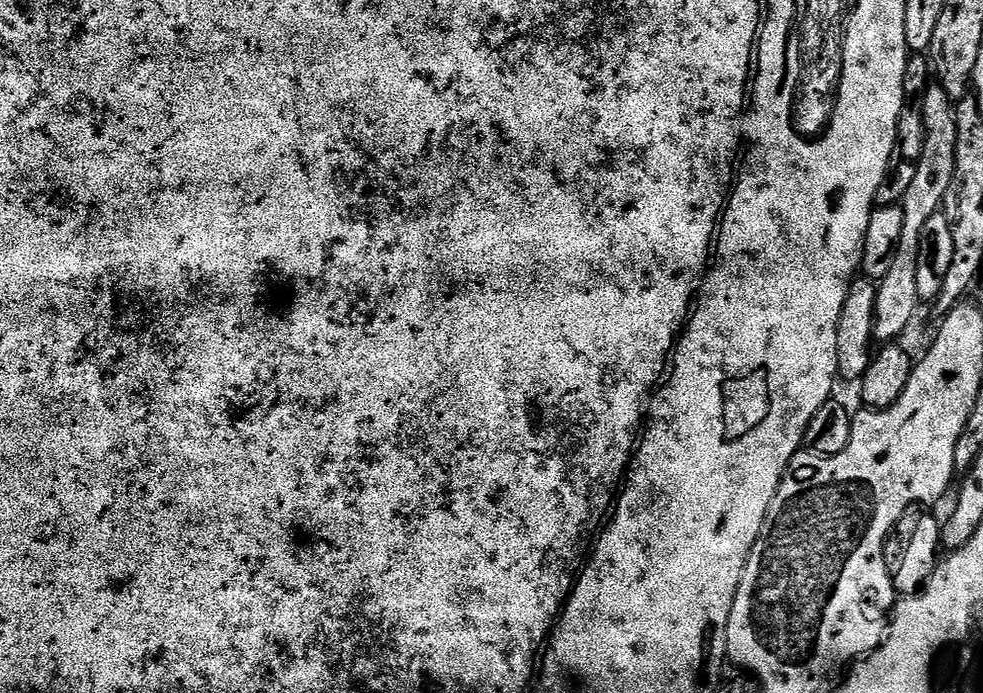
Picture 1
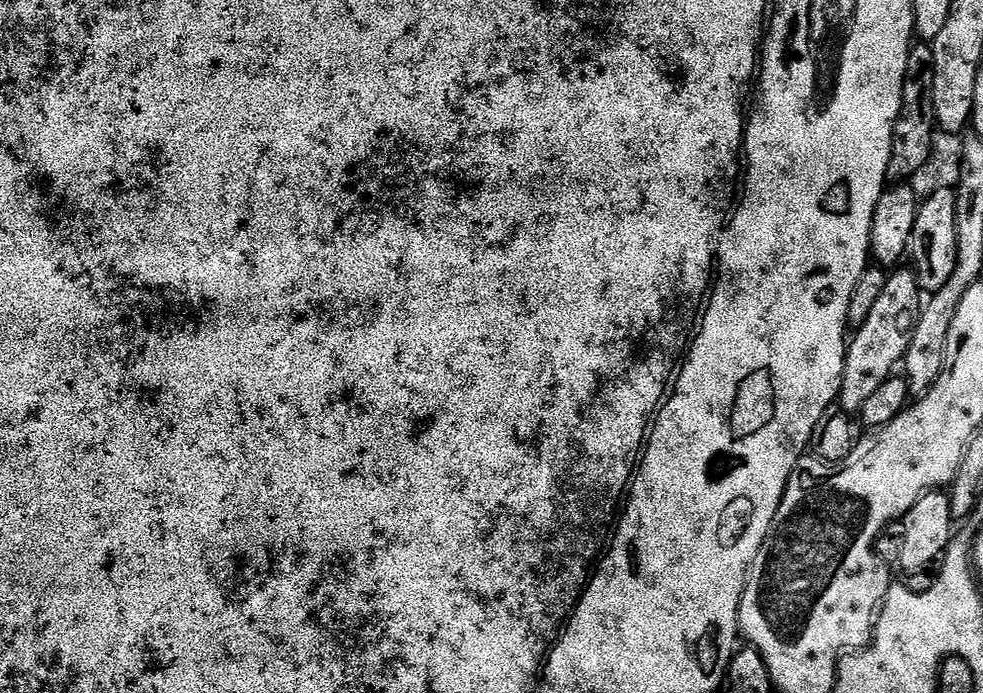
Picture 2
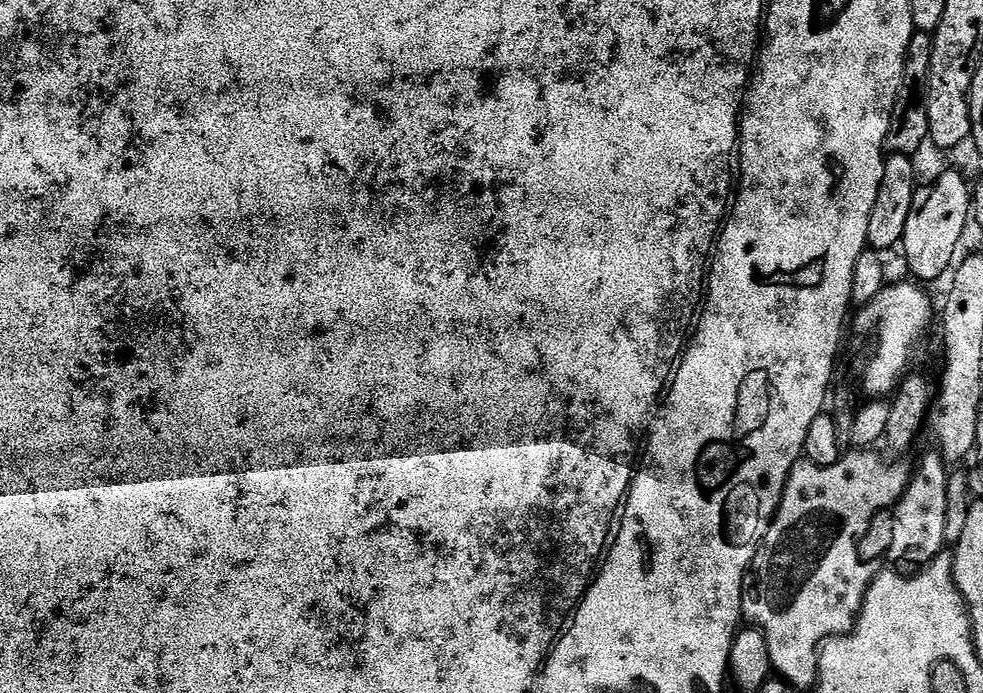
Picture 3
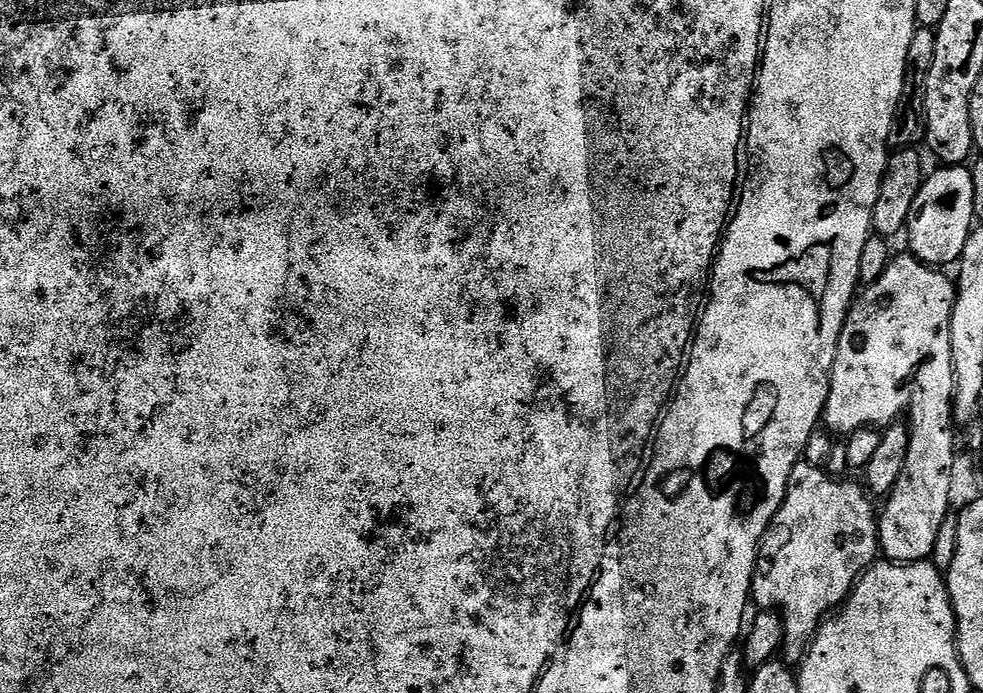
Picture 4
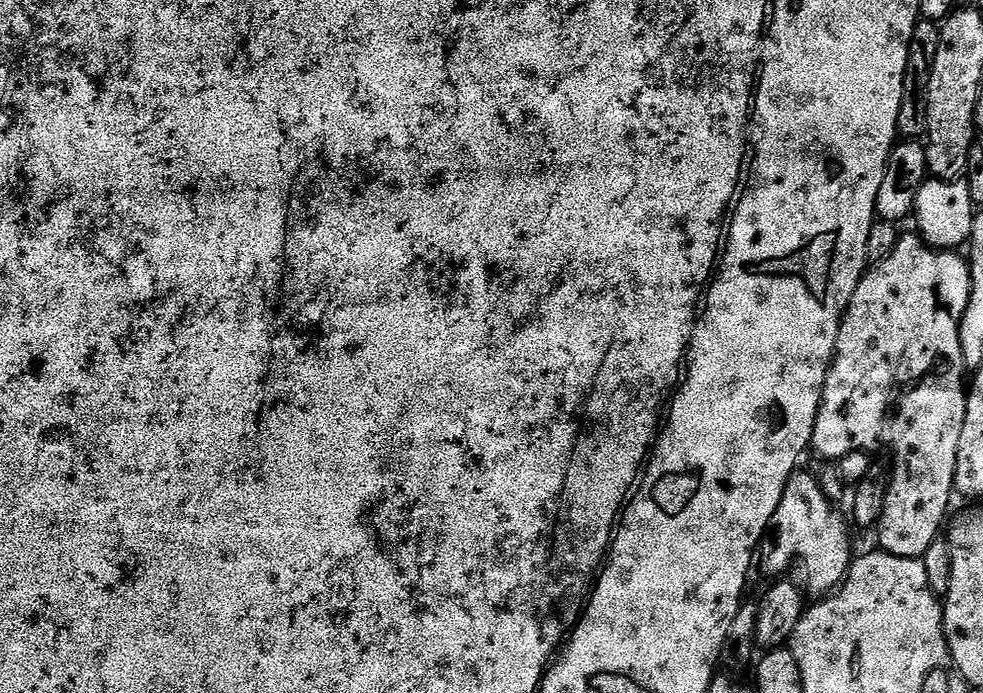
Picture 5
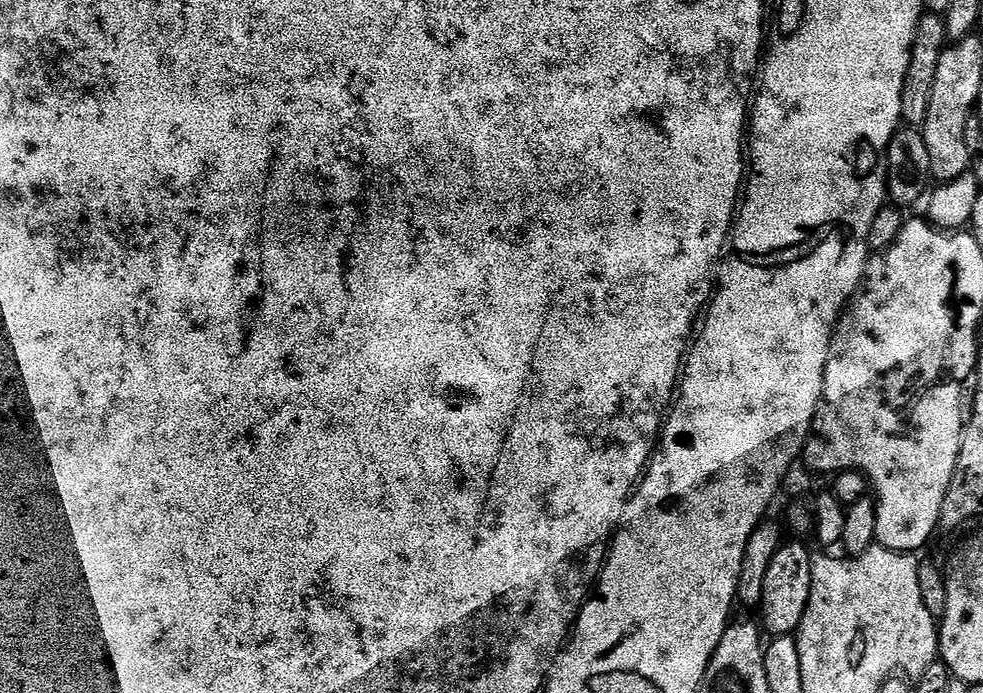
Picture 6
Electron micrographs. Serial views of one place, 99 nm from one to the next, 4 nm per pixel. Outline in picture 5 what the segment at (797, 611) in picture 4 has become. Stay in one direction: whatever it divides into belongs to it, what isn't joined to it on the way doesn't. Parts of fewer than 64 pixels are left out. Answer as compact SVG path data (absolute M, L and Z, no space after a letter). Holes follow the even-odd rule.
M797 470L786 482L786 490L782 494L782 502L778 502L778 510L774 510L774 518L768 523L768 531L764 533L763 541L758 549L758 568L761 568L771 578L780 578L793 564L804 575L802 588L809 597L823 598L840 587L848 567L852 565L852 536L848 533L849 521L839 512L840 509L820 489L820 481L815 475Z

